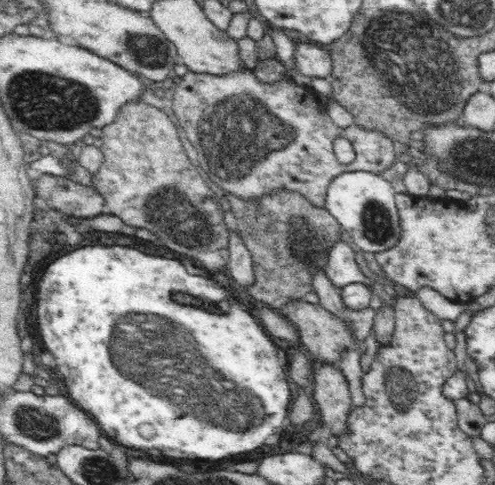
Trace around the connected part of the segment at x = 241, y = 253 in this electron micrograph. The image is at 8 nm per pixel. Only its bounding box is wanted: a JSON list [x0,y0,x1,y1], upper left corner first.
[227,231,254,286]

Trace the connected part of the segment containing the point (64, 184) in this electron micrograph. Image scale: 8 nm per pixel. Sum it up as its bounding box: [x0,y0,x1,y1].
[33,174,106,218]

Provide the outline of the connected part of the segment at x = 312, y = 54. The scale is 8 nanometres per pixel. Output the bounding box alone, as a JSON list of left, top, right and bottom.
[295,43,334,79]

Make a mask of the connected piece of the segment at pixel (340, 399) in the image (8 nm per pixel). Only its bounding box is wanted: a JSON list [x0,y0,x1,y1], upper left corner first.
[312,365,351,436]

